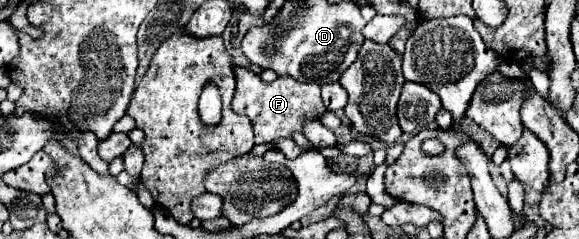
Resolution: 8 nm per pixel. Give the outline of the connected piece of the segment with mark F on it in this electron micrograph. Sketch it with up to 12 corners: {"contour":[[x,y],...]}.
{"contour":[[241,66],[233,110],[255,144],[291,138],[327,110],[317,82],[263,82]]}

